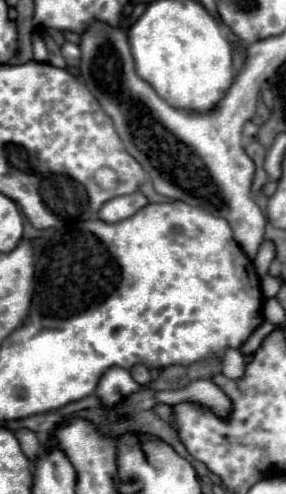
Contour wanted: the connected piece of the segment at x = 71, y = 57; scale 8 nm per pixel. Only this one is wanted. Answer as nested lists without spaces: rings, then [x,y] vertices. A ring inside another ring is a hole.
[[[66,42],[64,46],[62,46],[62,56],[64,56],[64,60],[68,62],[68,66],[78,66],[78,62],[80,62],[80,48],[76,46],[76,44],[70,44],[70,42]]]

